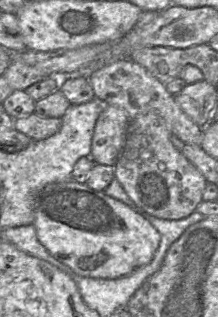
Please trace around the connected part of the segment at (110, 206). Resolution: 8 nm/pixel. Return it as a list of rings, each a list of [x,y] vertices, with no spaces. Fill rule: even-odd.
[[[73,179],[48,184],[40,191],[32,224],[39,241],[54,257],[76,274],[91,278],[116,279],[133,273],[152,260],[161,238],[158,230],[142,214],[103,191]]]

